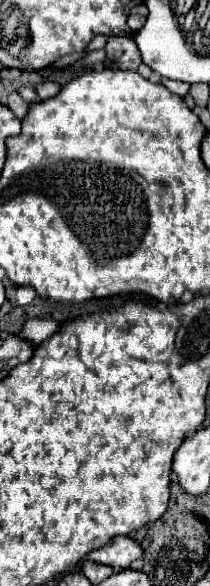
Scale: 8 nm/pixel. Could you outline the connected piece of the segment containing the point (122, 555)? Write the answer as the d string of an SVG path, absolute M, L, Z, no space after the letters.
M117 536L109 544L105 544L103 548L89 552L89 560L99 562L99 564L107 564L115 570L129 568L129 564L141 556L143 556L141 546L129 536Z

